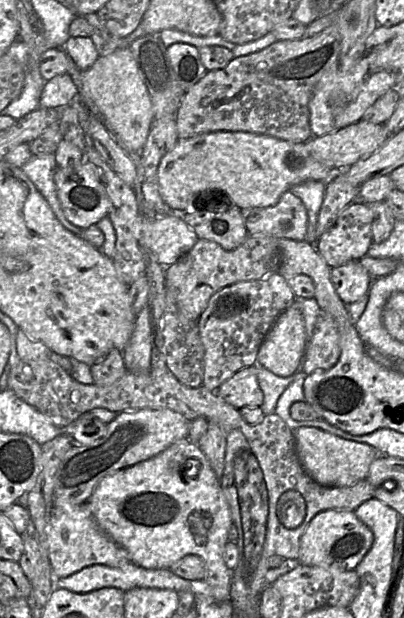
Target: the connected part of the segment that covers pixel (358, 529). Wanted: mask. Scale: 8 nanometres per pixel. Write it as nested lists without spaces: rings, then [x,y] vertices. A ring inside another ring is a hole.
[[[346,509],[319,512],[301,538],[298,562],[305,566],[325,569],[355,570],[374,543],[372,530],[355,514]]]

